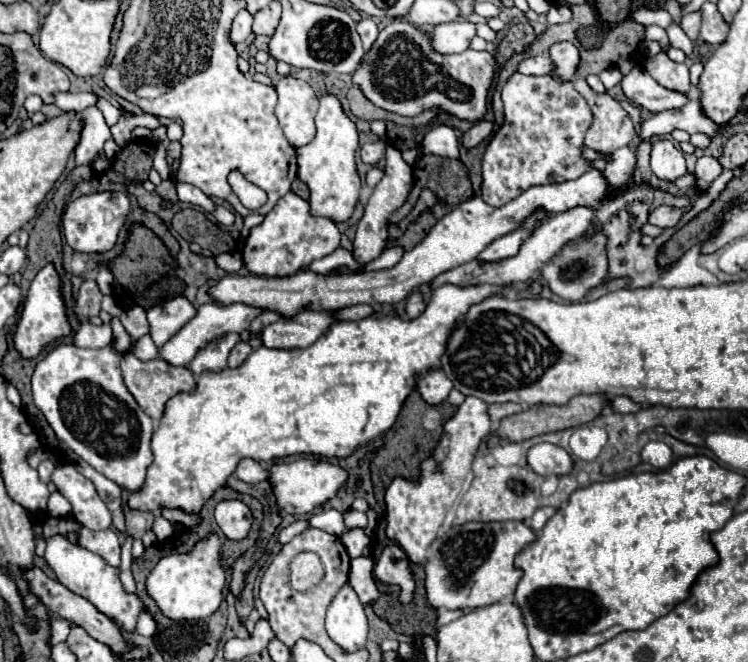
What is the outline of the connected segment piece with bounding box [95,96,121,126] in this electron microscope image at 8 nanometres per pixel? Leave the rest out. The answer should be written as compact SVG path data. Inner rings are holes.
M97 96L97 104L95 104L101 112L103 112L103 116L105 116L105 122L109 124L109 126L113 126L117 120L119 120L119 116L121 116L121 110L119 108L115 108L115 106L111 106L105 98L101 98L101 96Z

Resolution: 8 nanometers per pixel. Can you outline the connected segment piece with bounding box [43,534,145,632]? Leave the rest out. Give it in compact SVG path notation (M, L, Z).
M57 534L53 538L47 540L47 550L45 550L45 562L47 566L55 572L55 578L67 586L71 592L83 596L85 600L89 600L91 604L95 604L95 608L99 612L103 612L105 616L109 616L119 630L125 632L135 632L137 620L139 620L139 612L145 610L145 604L141 602L141 598L137 594L129 594L121 580L119 580L119 568L109 566L99 554L93 554L91 550L85 550L83 546L71 544L65 536Z

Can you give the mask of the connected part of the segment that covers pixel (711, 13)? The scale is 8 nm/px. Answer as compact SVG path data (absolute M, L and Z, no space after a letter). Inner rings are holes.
M705 2L701 6L701 16L703 16L703 20L701 20L699 36L703 40L707 40L709 44L713 44L713 46L721 44L725 40L725 36L727 36L729 26L723 22L721 14L717 12L717 6L713 2Z

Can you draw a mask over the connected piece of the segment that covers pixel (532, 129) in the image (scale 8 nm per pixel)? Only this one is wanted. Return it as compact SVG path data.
M513 74L503 90L505 122L487 144L483 156L481 198L489 206L503 206L531 186L575 180L587 170L589 162L581 158L583 136L591 124L591 110L585 98L571 82L559 84L551 76Z

